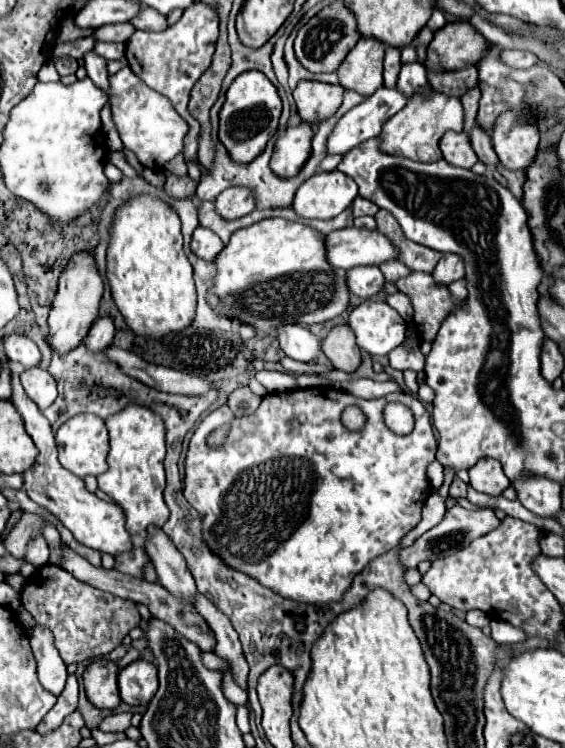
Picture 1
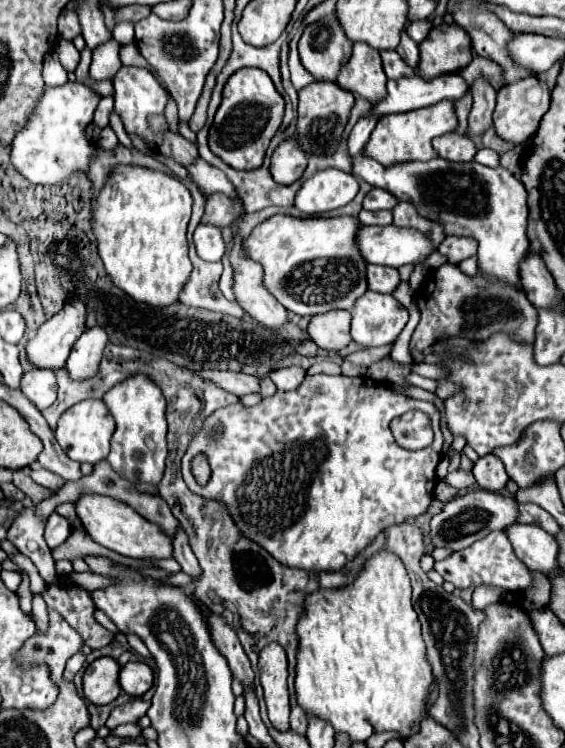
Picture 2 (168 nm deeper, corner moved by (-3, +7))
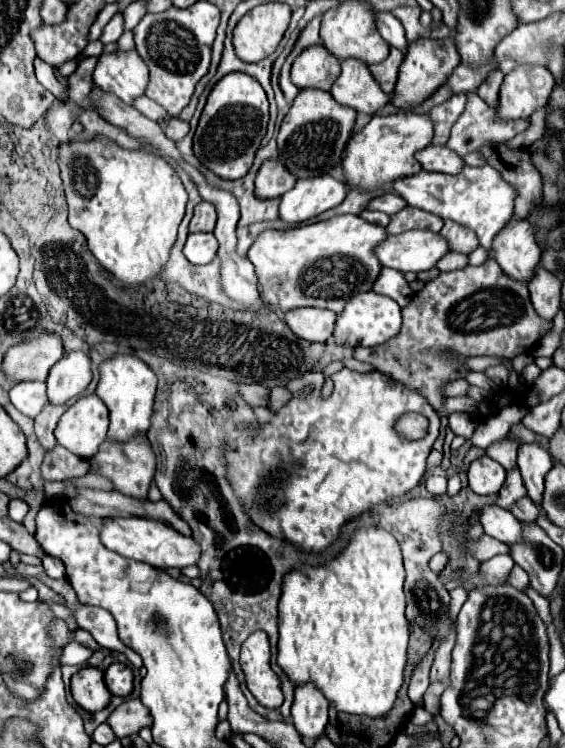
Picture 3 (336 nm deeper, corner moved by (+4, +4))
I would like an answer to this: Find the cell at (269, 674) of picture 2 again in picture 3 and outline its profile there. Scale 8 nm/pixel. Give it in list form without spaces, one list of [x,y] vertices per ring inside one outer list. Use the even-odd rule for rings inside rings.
[[[255,631],[241,645],[241,669],[253,697],[267,709],[279,709],[283,693],[279,677],[271,669],[271,647],[263,631]]]

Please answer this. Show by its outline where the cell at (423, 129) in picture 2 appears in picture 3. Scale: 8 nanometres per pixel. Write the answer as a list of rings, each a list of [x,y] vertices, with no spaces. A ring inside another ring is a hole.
[[[397,113],[397,115],[373,115],[365,129],[351,137],[343,155],[343,175],[347,185],[377,189],[383,183],[393,183],[399,177],[419,173],[423,167],[415,159],[415,153],[427,147],[433,139],[433,121],[429,115]]]

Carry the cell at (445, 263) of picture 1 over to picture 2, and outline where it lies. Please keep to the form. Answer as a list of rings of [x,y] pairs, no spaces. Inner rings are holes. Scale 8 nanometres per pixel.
[[[446,236],[444,242],[440,244],[438,252],[444,254],[448,258],[448,262],[460,264],[462,260],[476,254],[476,240],[472,240],[468,236]]]

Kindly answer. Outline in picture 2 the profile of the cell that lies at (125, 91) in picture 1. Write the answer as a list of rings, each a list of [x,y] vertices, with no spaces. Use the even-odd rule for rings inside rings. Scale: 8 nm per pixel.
[[[122,66],[116,76],[112,78],[114,84],[114,110],[116,114],[122,118],[124,128],[128,134],[138,134],[142,136],[146,142],[152,142],[156,146],[162,144],[162,134],[152,134],[146,116],[150,114],[162,114],[168,102],[168,96],[164,92],[164,88],[158,84],[158,80],[144,68],[136,68],[136,66]]]

